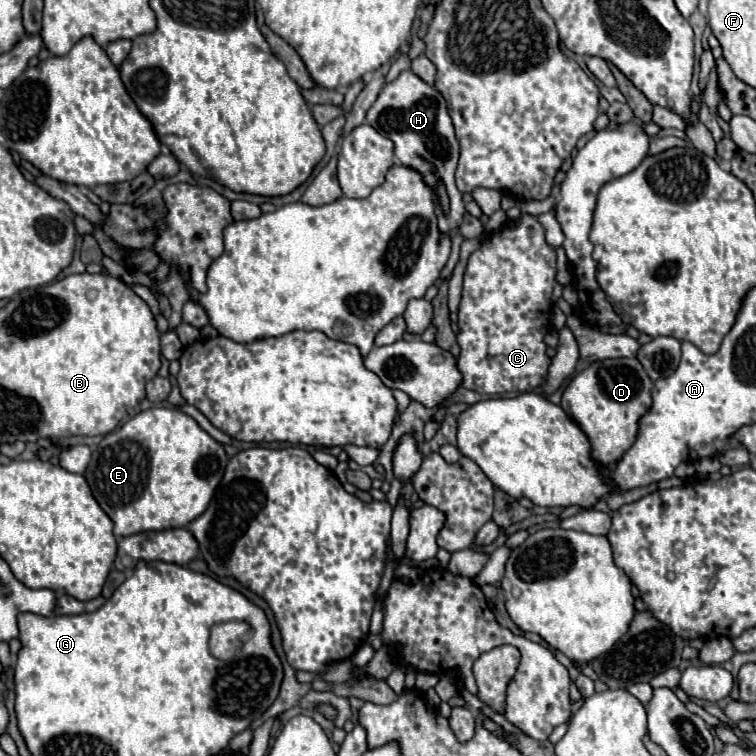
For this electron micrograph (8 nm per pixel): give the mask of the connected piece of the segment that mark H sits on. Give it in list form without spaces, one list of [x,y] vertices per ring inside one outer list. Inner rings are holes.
[[[405,70],[399,74],[397,80],[383,86],[383,90],[379,92],[379,98],[375,100],[375,104],[367,112],[367,122],[379,134],[387,136],[395,144],[397,162],[423,172],[427,184],[435,184],[437,176],[443,180],[447,194],[449,194],[451,210],[449,210],[449,214],[443,214],[441,210],[437,210],[439,230],[451,232],[453,228],[457,228],[463,214],[465,214],[463,196],[455,186],[455,168],[457,168],[457,160],[459,160],[459,144],[455,140],[453,124],[451,124],[443,96],[433,86],[425,84],[419,76],[415,76],[411,70]],[[431,168],[437,168],[437,174],[433,174]]]

